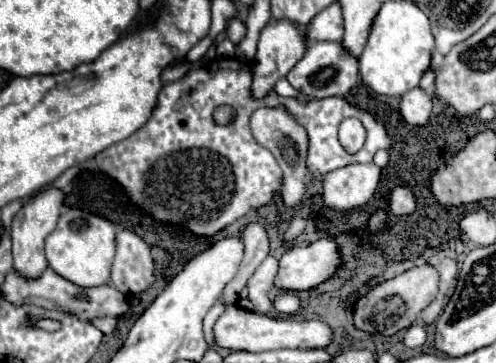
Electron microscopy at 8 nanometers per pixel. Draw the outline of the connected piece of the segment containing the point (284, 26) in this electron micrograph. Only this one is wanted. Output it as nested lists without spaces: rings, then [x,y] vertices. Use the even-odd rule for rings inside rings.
[[[270,19],[270,23],[262,29],[260,33],[260,43],[258,43],[258,53],[252,65],[254,71],[254,83],[252,83],[252,93],[256,97],[264,97],[268,89],[274,87],[274,83],[284,77],[306,53],[306,29],[302,25],[292,23],[290,19]]]

